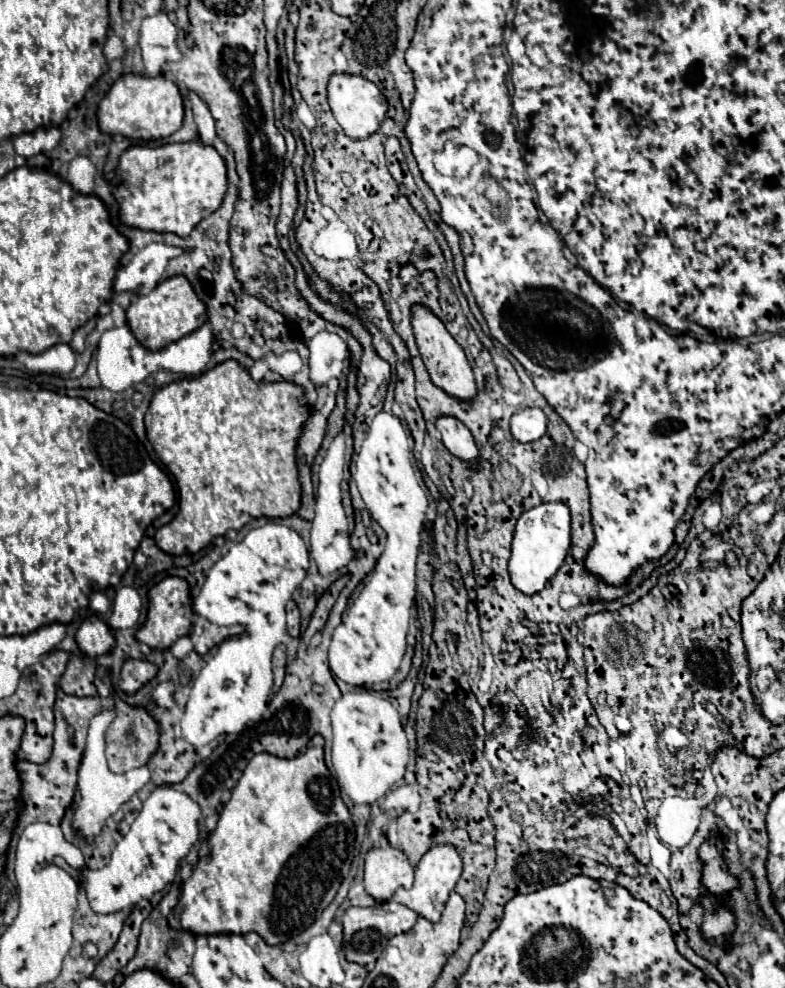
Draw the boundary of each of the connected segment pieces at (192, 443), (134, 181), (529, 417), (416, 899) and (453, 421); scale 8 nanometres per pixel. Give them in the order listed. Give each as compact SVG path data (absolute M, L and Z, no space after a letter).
M235 360L217 364L197 378L183 378L159 388L145 414L147 438L161 462L173 474L179 490L179 514L157 530L157 546L171 556L195 554L211 544L213 536L241 530L249 518L287 518L301 506L295 446L309 410L299 404L303 390L293 382L255 382Z
M201 142L165 144L159 148L127 148L115 170L113 196L119 204L119 218L125 226L153 232L173 232L187 238L195 224L213 214L227 190L225 162L215 148Z
M525 408L511 418L511 434L517 442L539 440L547 430L547 416L539 408Z
M443 844L443 846L435 846L431 848L423 858L421 862L417 864L415 868L415 882L409 890L405 888L399 888L395 894L393 894L393 900L411 908L413 912L417 912L419 916L423 916L425 920L429 922L437 922L441 918L441 912L443 912L443 906L449 898L449 892L455 888L459 876L461 876L461 858L457 854L457 850L449 844Z
M439 416L435 422L437 430L443 436L443 444L445 448L461 458L463 462L467 462L469 466L475 466L479 460L479 450L475 446L475 440L469 432L469 428L463 422L457 422L457 418L453 416Z

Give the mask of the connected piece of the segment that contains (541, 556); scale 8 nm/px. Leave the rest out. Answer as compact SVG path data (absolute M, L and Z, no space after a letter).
M545 502L521 514L515 526L513 542L511 542L511 558L509 558L509 576L511 584L533 596L545 588L545 582L561 568L571 546L571 514L563 502Z

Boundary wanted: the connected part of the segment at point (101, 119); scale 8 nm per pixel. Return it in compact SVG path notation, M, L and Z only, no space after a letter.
M125 74L121 76L97 108L99 130L105 134L119 134L133 140L157 140L177 132L183 124L183 98L175 82L165 76L147 78Z

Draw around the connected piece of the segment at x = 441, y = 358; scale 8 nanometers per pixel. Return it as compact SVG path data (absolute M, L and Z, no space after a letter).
M413 306L411 310L411 326L415 332L415 340L421 352L421 358L427 366L427 372L431 376L431 380L443 388L445 392L453 394L459 400L471 400L471 396L475 394L475 378L473 378L473 370L465 358L463 348L453 340L453 336L447 332L445 324L427 308L427 306Z

